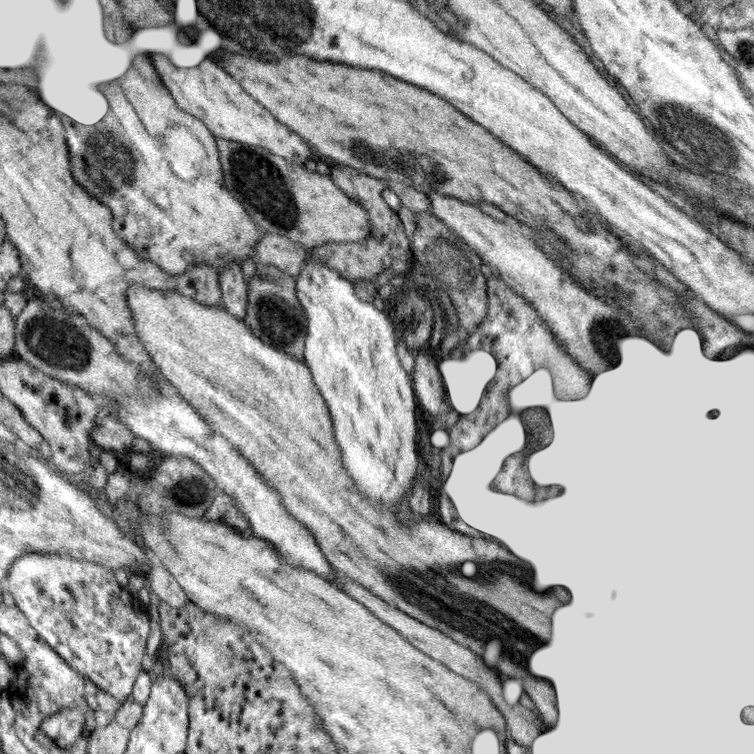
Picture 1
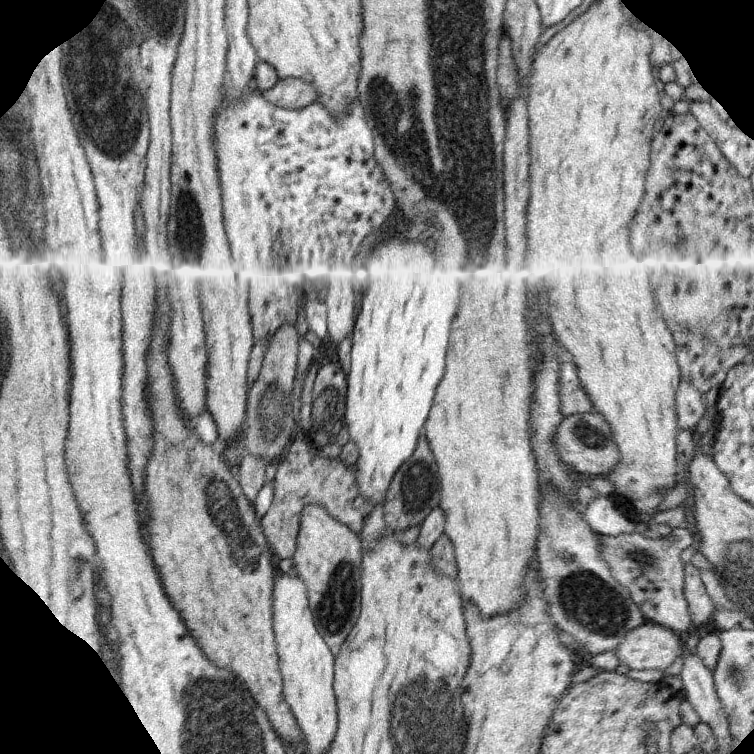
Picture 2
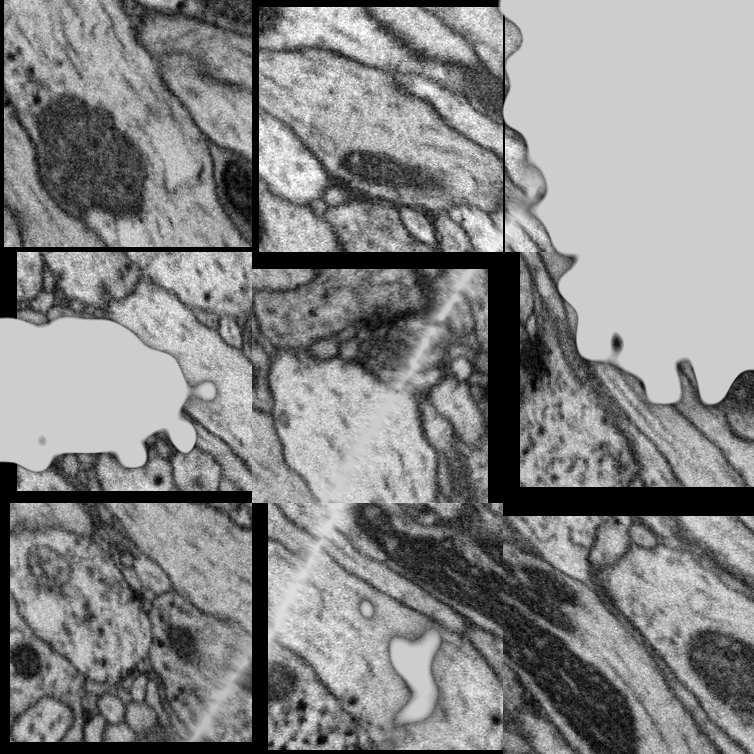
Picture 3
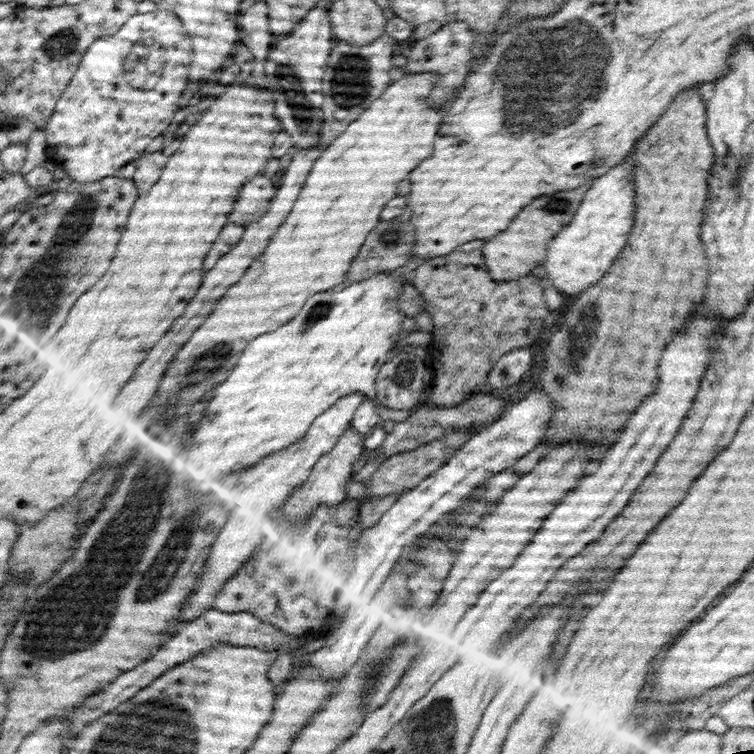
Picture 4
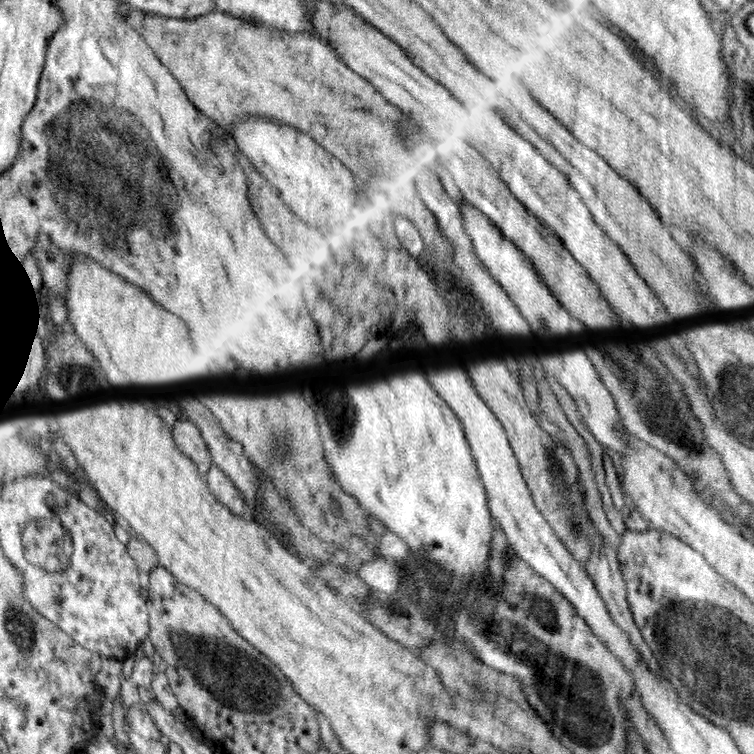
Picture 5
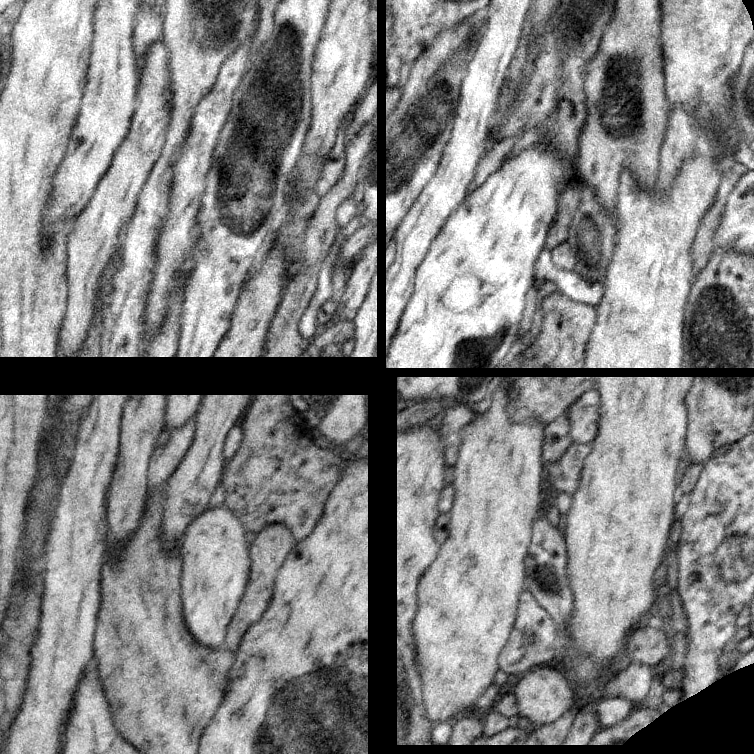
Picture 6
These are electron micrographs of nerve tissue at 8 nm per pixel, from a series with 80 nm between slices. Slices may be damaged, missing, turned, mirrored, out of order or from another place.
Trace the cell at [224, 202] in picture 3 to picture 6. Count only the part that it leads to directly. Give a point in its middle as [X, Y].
[274, 542]

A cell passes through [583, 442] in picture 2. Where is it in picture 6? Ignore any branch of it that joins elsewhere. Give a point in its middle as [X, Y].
[564, 473]

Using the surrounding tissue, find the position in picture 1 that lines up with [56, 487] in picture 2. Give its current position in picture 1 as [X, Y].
[531, 68]

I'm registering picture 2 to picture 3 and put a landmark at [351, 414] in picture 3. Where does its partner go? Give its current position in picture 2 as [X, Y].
[380, 369]

